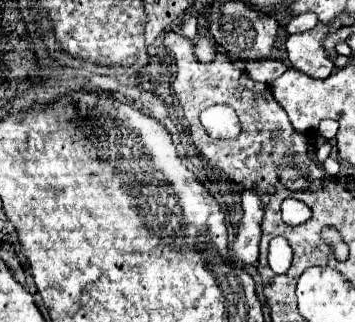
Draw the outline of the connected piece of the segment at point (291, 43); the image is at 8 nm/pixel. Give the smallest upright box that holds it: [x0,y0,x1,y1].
[285,25,334,79]

